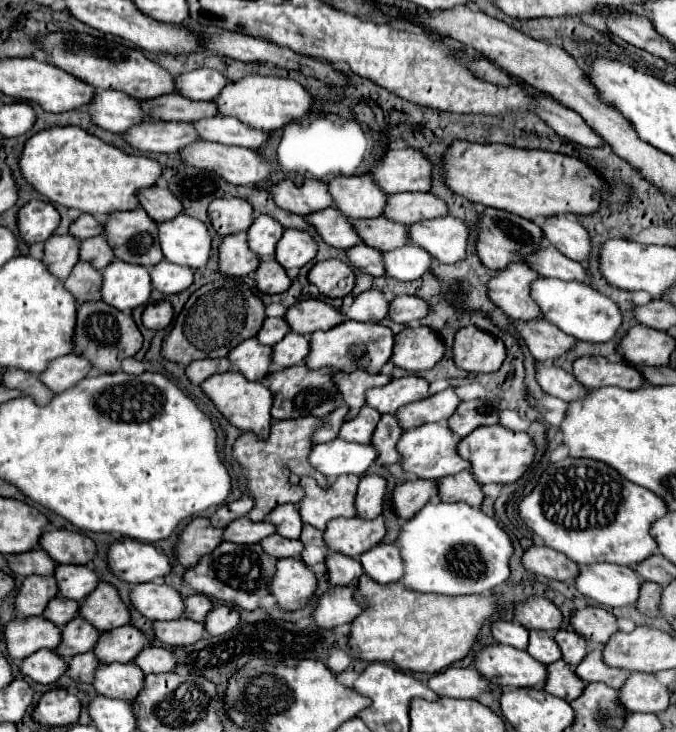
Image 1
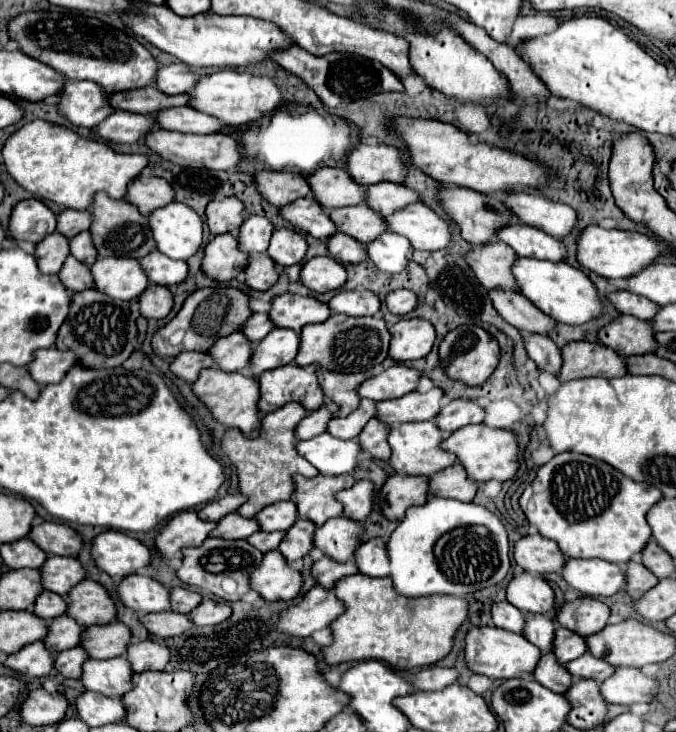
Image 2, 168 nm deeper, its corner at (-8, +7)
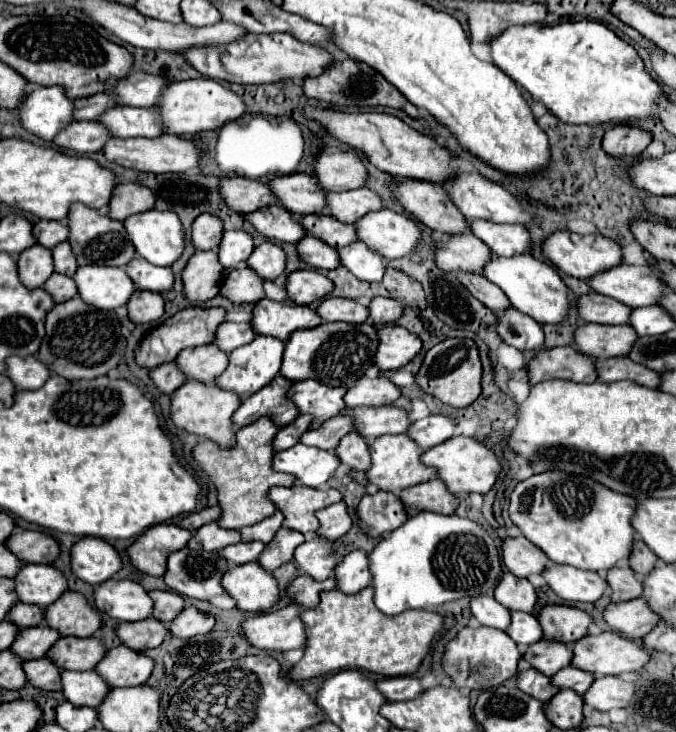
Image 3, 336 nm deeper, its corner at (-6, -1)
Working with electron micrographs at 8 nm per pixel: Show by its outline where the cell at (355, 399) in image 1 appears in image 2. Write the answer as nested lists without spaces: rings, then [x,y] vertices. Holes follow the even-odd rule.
[[[319,368],[317,370],[317,380],[321,382],[321,390],[325,396],[329,396],[337,406],[337,416],[347,416],[353,412],[359,404],[357,396],[357,386],[367,380],[371,374],[359,372],[359,374],[339,374],[339,372],[329,372]]]

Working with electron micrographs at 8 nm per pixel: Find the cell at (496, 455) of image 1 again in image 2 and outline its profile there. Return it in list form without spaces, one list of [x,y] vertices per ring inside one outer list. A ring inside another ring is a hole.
[[[485,424],[463,426],[461,430],[453,432],[447,440],[443,440],[441,448],[453,452],[457,456],[457,460],[461,462],[461,466],[465,468],[467,478],[471,478],[475,482],[485,482],[485,480],[505,482],[505,480],[513,478],[513,474],[519,468],[519,462],[517,462],[517,452],[519,452],[517,438],[509,430],[489,428]]]

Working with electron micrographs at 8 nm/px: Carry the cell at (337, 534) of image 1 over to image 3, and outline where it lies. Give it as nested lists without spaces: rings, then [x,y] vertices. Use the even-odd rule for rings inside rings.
[[[311,536],[295,550],[295,564],[299,572],[313,576],[315,580],[325,580],[333,576],[337,566],[337,556],[333,542],[323,536]]]

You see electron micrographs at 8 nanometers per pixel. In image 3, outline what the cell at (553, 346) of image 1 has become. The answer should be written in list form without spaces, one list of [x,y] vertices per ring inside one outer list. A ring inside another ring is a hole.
[[[457,274],[457,278],[463,282],[463,286],[467,286],[467,290],[481,302],[485,304],[489,310],[501,314],[503,310],[511,308],[509,298],[503,294],[503,290],[499,290],[499,286],[491,284],[485,276],[473,276],[473,274]]]

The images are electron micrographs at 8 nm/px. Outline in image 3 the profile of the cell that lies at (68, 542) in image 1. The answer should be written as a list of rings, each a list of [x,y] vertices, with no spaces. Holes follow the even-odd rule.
[[[17,532],[5,544],[17,558],[29,564],[53,564],[61,554],[59,542],[45,532]]]

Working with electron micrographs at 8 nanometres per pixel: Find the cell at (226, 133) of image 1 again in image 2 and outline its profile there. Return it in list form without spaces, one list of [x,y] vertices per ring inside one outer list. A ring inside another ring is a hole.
[[[173,106],[169,110],[159,110],[157,114],[153,114],[153,118],[161,122],[163,130],[175,130],[175,132],[213,134],[223,128],[223,124],[217,118],[211,118],[189,106]]]

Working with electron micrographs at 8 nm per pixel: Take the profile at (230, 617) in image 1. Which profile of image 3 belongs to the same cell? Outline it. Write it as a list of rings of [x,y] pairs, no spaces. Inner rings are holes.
[[[185,606],[185,610],[171,622],[169,630],[173,636],[191,638],[197,634],[207,634],[215,626],[215,618],[197,610],[195,606]]]

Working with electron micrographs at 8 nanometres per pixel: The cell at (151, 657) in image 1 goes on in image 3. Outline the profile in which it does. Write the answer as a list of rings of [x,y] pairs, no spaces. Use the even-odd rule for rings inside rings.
[[[117,646],[105,654],[95,670],[107,680],[111,688],[117,688],[145,684],[153,672],[153,666],[155,662],[143,652],[131,650],[127,646]]]

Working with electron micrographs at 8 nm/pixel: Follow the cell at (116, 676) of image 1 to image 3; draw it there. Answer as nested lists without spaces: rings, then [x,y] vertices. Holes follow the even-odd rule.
[[[61,672],[63,694],[75,706],[97,708],[109,694],[109,684],[95,672]]]

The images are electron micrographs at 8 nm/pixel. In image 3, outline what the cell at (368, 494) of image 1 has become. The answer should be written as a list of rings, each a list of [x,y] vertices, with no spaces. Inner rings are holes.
[[[343,500],[337,502],[337,504],[327,506],[325,510],[319,510],[319,522],[321,522],[321,528],[319,528],[317,534],[319,536],[327,536],[329,540],[341,538],[353,526],[353,520],[349,516],[347,504]]]

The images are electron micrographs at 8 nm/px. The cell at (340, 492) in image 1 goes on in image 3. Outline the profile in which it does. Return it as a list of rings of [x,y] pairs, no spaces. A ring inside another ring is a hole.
[[[295,484],[291,488],[275,486],[269,492],[269,498],[285,514],[285,526],[301,534],[313,534],[319,530],[317,510],[323,510],[329,504],[343,500],[343,494],[335,488],[309,488]]]

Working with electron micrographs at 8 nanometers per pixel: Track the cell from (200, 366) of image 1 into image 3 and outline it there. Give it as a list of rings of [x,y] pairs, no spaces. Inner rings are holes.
[[[167,362],[163,366],[157,366],[151,370],[151,378],[157,384],[157,388],[165,394],[173,394],[181,384],[185,384],[187,376],[179,370],[175,362]]]

